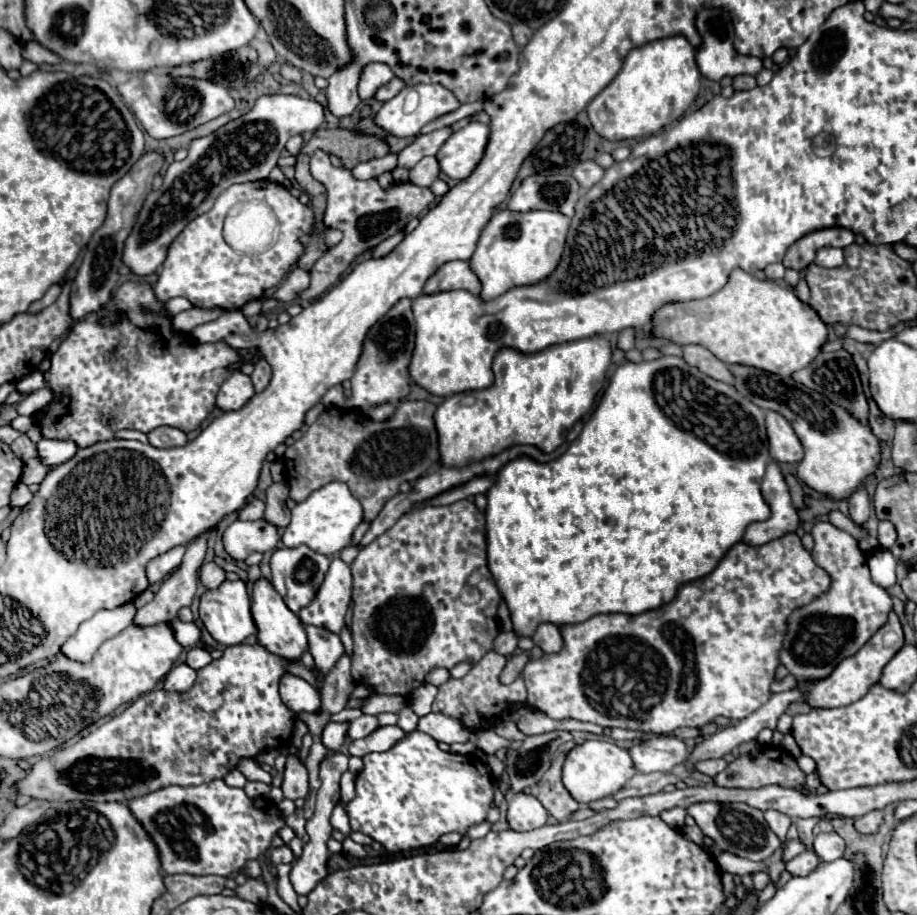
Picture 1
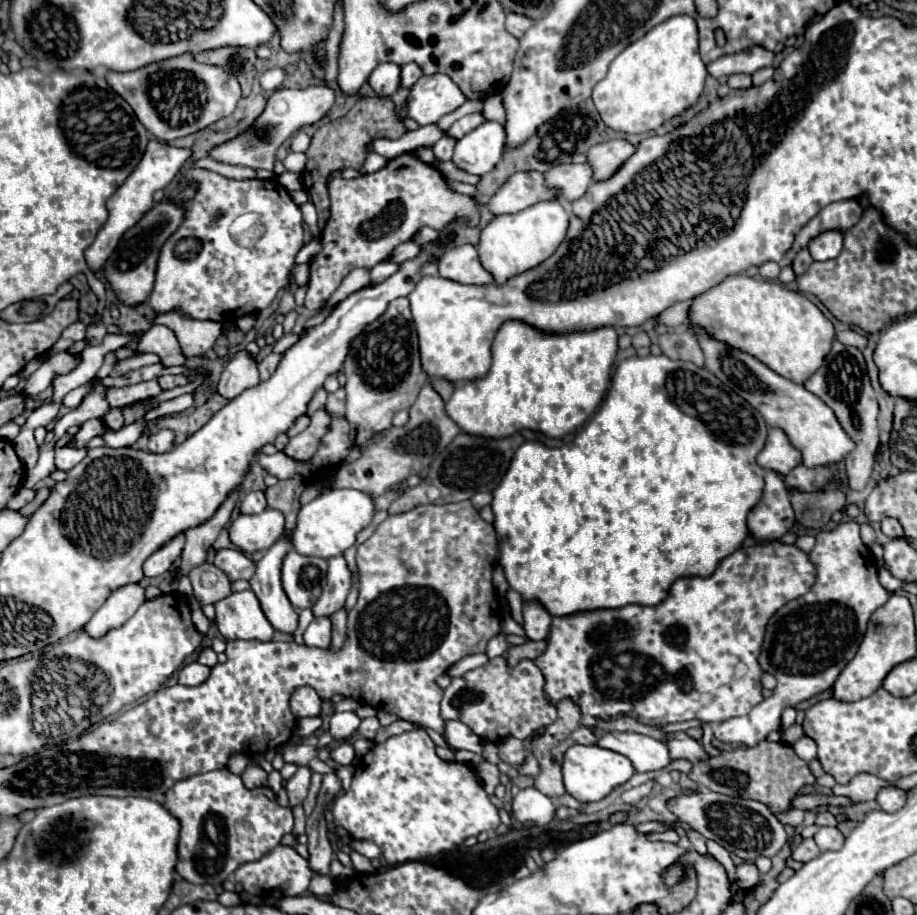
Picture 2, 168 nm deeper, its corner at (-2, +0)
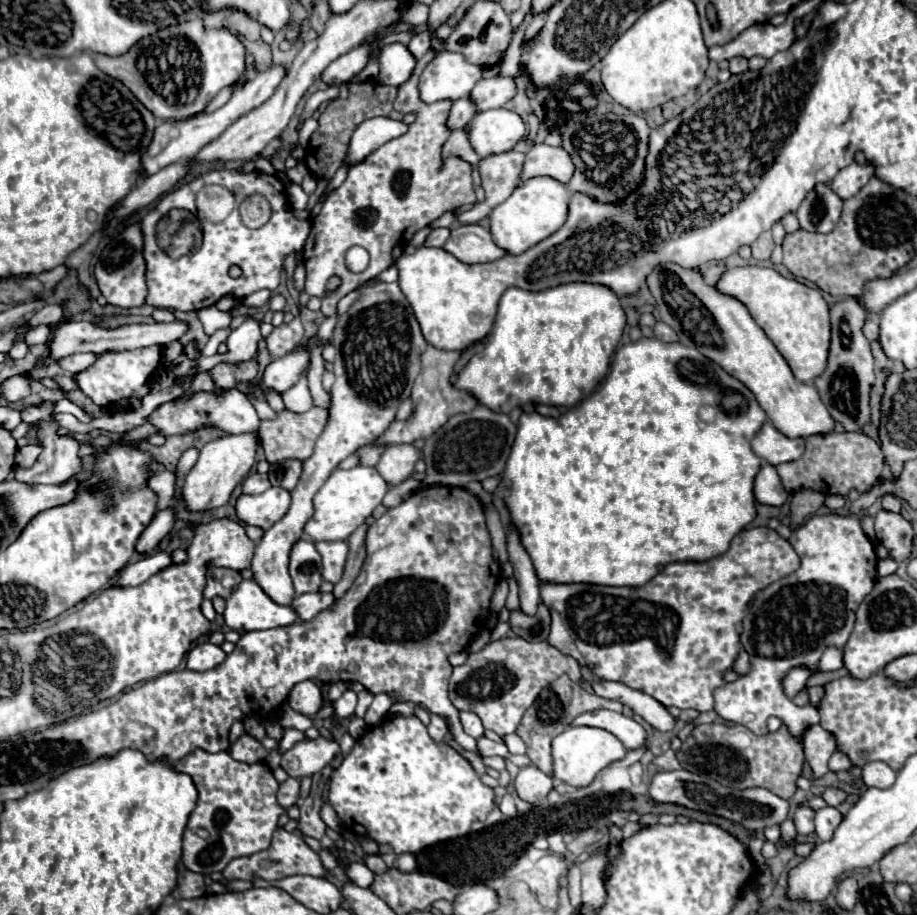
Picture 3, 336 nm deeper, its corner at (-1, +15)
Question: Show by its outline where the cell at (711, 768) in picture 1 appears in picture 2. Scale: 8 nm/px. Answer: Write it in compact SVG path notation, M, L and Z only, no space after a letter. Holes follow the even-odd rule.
M677 731L677 733L663 733L663 735L671 759L689 759L693 763L699 759L707 759L707 751L703 749L703 745L691 739L687 733Z

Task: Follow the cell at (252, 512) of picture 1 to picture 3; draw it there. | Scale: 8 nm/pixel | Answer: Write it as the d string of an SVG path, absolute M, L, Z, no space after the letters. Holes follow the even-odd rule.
M250 474L244 478L242 482L242 492L244 494L262 494L270 488L270 482L268 482L268 476L266 474Z

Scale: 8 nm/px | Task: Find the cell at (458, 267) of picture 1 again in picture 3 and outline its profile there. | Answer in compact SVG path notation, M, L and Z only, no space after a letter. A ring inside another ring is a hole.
M464 224L460 228L454 228L444 244L444 250L464 264L494 262L506 254L492 242L490 232L480 224Z

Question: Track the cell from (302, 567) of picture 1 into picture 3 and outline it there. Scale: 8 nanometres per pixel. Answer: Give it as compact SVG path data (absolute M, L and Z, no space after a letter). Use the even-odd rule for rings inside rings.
M302 538L292 546L290 552L290 576L294 582L296 594L318 592L322 584L322 556L316 546Z

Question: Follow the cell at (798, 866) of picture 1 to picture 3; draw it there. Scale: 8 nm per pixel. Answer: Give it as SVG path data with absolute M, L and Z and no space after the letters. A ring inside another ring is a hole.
M808 806L798 808L794 814L794 824L796 824L798 834L802 834L802 836L812 834L814 832L814 810L810 810Z

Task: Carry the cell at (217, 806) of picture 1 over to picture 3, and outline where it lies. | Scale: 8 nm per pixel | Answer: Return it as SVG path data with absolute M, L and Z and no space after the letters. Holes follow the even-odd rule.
M196 750L174 766L176 772L188 774L198 790L198 802L184 830L182 862L198 874L222 872L226 864L240 856L250 856L270 846L270 838L278 828L278 818L286 810L278 804L278 782L264 764L236 762L228 752L208 754ZM196 828L210 832L208 840L194 834Z

